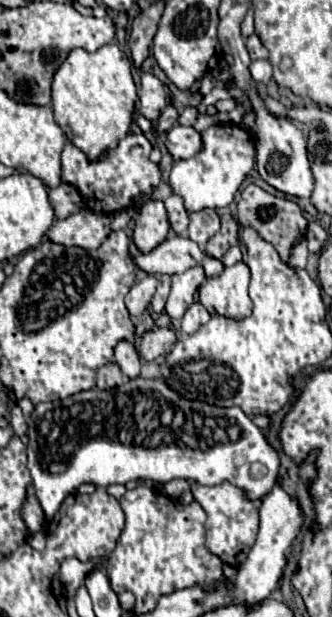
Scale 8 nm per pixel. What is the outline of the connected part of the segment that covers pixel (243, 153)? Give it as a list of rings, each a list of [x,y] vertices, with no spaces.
[[[214,124],[206,132],[202,132],[202,140],[204,140],[202,152],[188,160],[174,162],[168,178],[172,192],[182,196],[188,212],[228,206],[234,200],[234,194],[238,192],[246,174],[254,168],[256,158],[254,140],[242,126]]]

